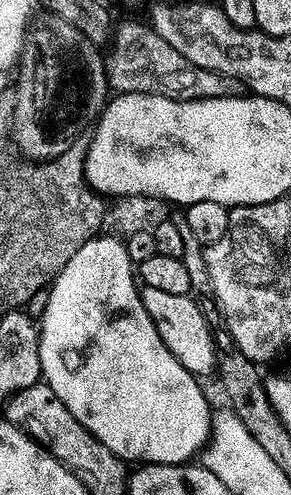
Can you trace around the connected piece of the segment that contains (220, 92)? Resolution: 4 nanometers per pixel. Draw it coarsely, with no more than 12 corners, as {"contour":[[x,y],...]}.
{"contour":[[147,22],[115,28],[113,92],[179,103],[242,99],[234,77],[190,65]]}

